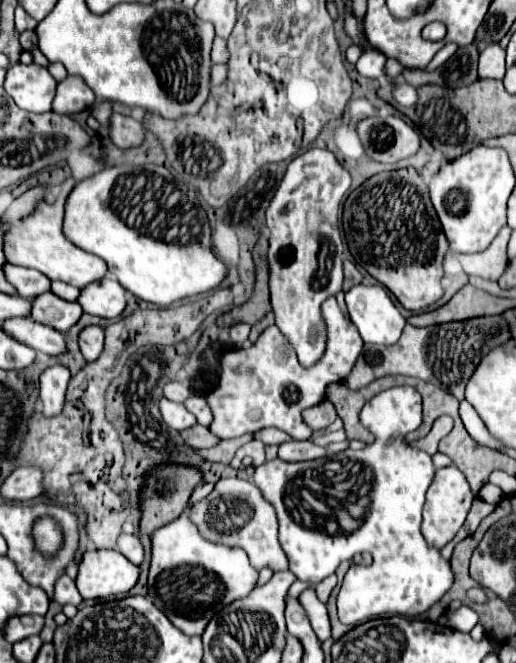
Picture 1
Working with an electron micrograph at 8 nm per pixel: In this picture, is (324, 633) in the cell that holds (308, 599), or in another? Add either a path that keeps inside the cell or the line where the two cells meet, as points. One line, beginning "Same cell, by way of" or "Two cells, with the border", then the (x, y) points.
Same cell, by way of (315, 617)

